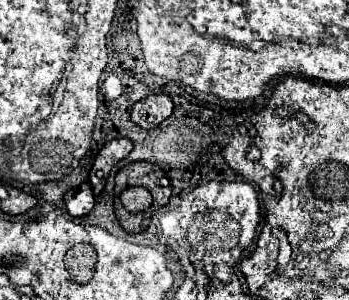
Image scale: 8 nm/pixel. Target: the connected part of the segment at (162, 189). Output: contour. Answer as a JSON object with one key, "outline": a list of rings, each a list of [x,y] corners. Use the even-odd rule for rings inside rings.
{"outline":[[[129,163],[115,175],[115,193],[119,195],[123,189],[141,185],[149,189],[153,195],[153,205],[167,205],[171,197],[171,183],[165,171],[153,163]]]}

